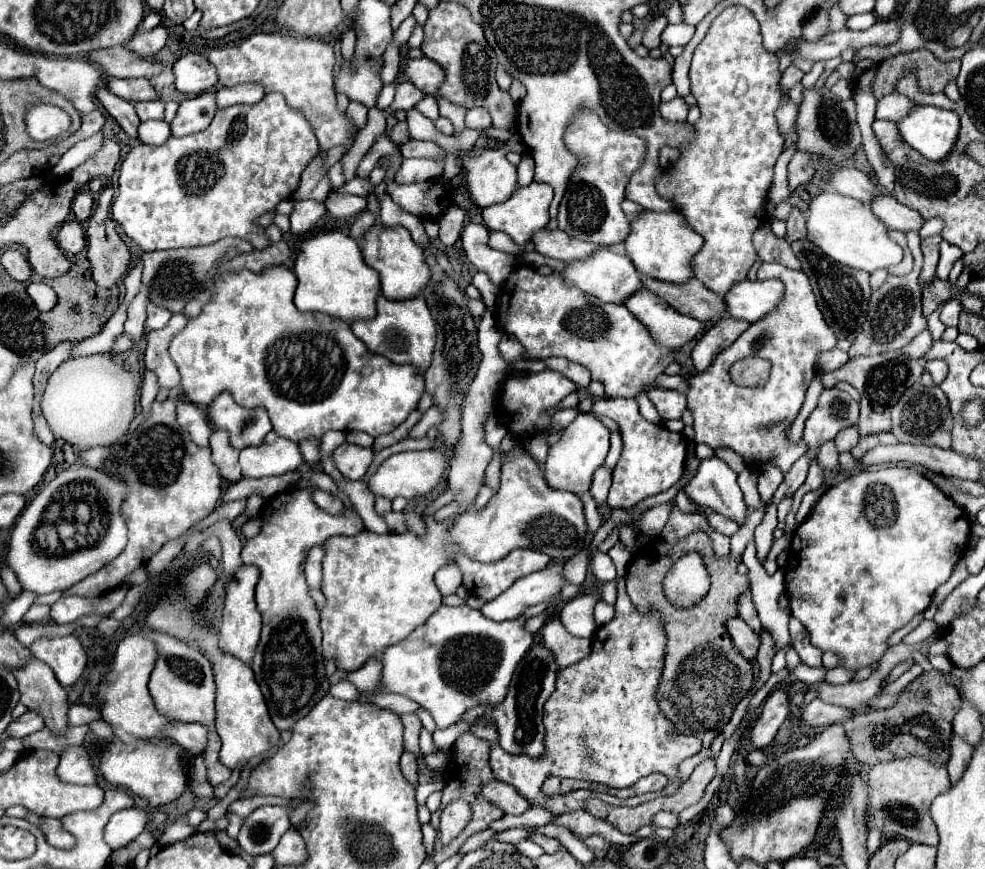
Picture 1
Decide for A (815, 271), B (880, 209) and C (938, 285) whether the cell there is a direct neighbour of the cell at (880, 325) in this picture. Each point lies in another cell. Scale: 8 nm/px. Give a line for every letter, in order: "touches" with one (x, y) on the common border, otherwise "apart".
A: touches (866, 315)
B: touches (911, 230)
C: touches (921, 302)

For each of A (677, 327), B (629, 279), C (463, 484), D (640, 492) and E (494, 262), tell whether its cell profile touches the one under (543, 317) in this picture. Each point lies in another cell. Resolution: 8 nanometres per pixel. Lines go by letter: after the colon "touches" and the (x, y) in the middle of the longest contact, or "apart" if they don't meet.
A: touches (646, 328)
B: touches (586, 293)
C: touches (498, 322)
D: touches (620, 397)
E: touches (508, 276)

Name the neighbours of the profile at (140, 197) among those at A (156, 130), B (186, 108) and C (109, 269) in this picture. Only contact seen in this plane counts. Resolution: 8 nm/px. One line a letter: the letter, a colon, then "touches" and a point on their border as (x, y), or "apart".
A: touches (156, 145)
B: touches (195, 132)
C: touches (111, 212)

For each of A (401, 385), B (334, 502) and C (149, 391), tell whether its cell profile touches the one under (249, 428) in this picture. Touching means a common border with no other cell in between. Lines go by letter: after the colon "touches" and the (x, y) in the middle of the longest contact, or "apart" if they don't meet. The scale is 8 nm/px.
A: touches (243, 406)
B: apart
C: apart

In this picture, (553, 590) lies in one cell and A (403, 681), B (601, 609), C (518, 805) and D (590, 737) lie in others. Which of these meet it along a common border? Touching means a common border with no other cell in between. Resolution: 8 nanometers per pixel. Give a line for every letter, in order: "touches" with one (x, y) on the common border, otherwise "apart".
A: touches (498, 621)
B: apart
C: apart
D: apart

